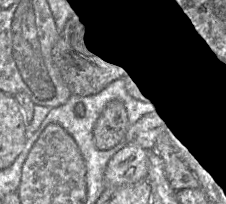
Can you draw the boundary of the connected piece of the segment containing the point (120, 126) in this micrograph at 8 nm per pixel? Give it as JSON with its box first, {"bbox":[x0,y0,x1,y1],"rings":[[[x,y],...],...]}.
{"bbox":[94,100,130,150],"rings":[[[113,100],[106,106],[94,127],[96,147],[109,150],[125,140],[130,124],[123,102]]]}

